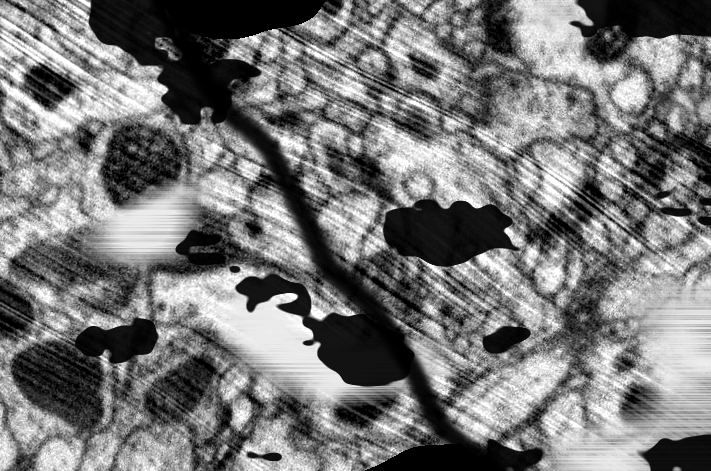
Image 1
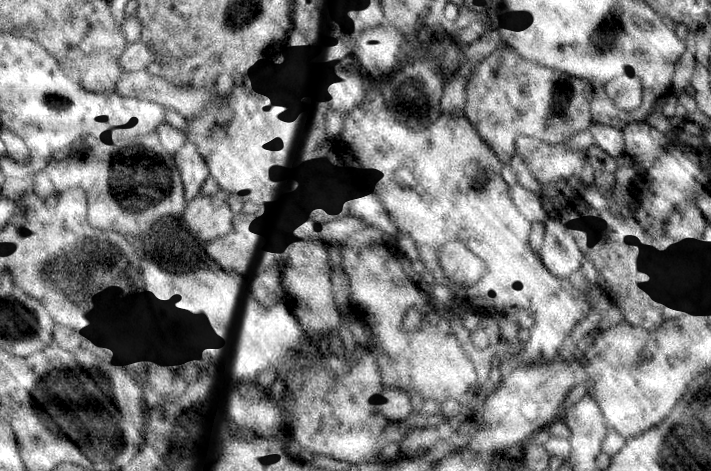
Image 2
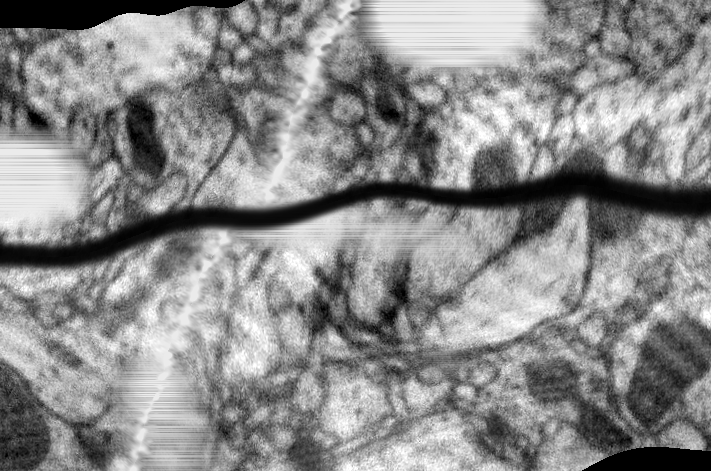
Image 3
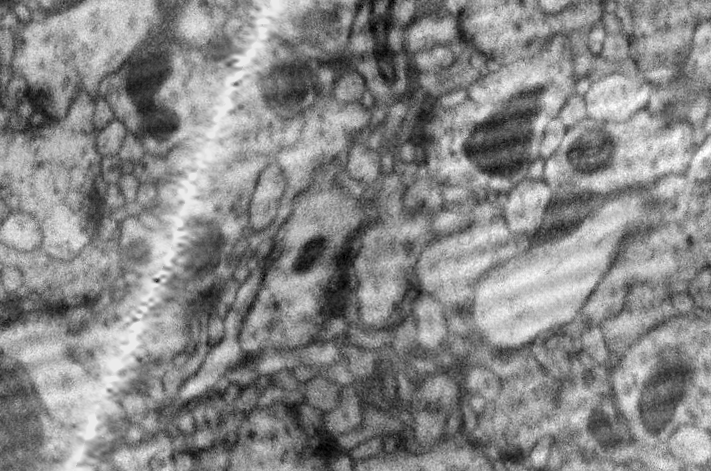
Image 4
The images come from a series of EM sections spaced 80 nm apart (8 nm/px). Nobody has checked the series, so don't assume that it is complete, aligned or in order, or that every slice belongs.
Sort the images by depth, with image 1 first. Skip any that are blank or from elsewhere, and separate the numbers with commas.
1, 2, 3, 4

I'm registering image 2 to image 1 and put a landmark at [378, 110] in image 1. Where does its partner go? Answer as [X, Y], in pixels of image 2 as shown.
[374, 89]

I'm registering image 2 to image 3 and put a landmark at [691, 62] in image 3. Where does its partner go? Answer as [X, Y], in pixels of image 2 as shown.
[44, 82]

